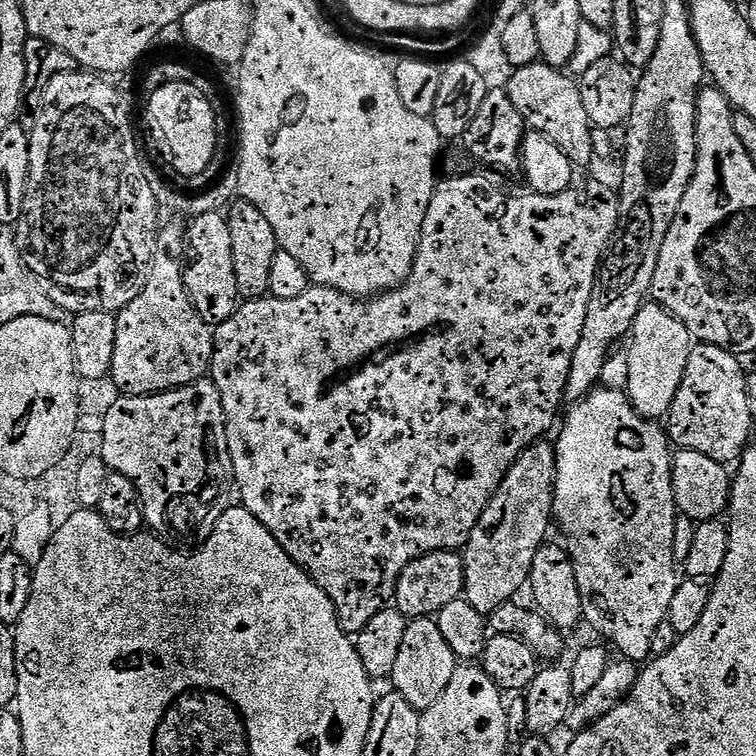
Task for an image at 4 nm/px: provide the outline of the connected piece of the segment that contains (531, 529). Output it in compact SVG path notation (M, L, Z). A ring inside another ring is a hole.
M548 440L533 443L514 462L504 476L504 481L490 498L486 510L478 518L467 544L462 549L464 557L464 595L463 599L474 606L474 610L491 614L498 606L517 599L520 587L528 584L528 575L534 566L534 554L549 539L548 527L553 527L554 494L556 493L556 450Z

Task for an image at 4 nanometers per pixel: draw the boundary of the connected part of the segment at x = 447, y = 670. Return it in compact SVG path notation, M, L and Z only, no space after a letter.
M435 619L409 620L406 638L402 638L402 650L398 650L398 662L394 662L392 667L391 687L406 698L410 706L423 710L434 706L434 702L442 698L442 690L450 686L450 678L454 678L457 666L454 650L446 646L446 638L442 638L442 630L438 630Z

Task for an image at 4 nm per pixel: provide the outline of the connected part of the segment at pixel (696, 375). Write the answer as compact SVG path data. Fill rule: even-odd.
M697 343L692 350L692 364L694 370L689 371L687 376L682 378L682 386L678 386L678 394L672 403L672 409L668 411L666 417L666 431L668 439L677 449L683 450L693 447L692 431L695 430L700 436L709 436L716 440L716 444L707 445L706 451L709 456L714 458L714 462L725 466L732 466L744 455L744 449L749 447L754 423L751 420L750 402L747 398L747 380L746 369L736 360L729 349L719 348L713 344Z

